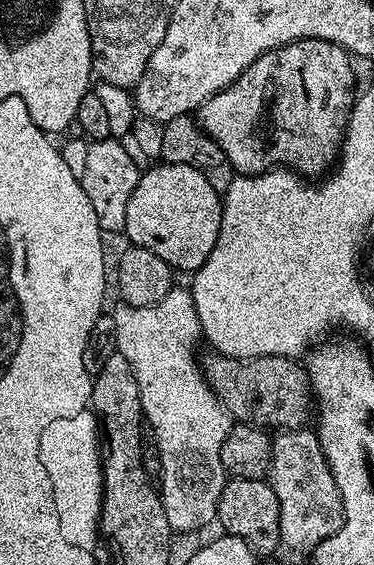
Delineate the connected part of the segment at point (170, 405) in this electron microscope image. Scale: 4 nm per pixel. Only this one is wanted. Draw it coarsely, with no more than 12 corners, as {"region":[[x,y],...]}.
{"region":[[174,287],[110,313],[152,428],[170,527],[216,521],[234,424]]}

